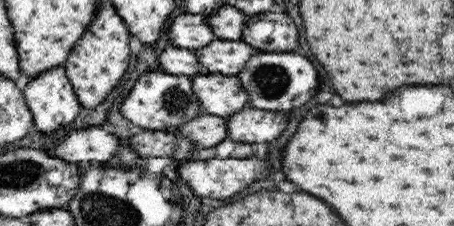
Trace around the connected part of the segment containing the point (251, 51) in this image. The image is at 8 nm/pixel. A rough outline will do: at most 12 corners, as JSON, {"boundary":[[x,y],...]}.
{"boundary":[[215,39],[197,50],[207,73],[239,75],[257,50]]}

